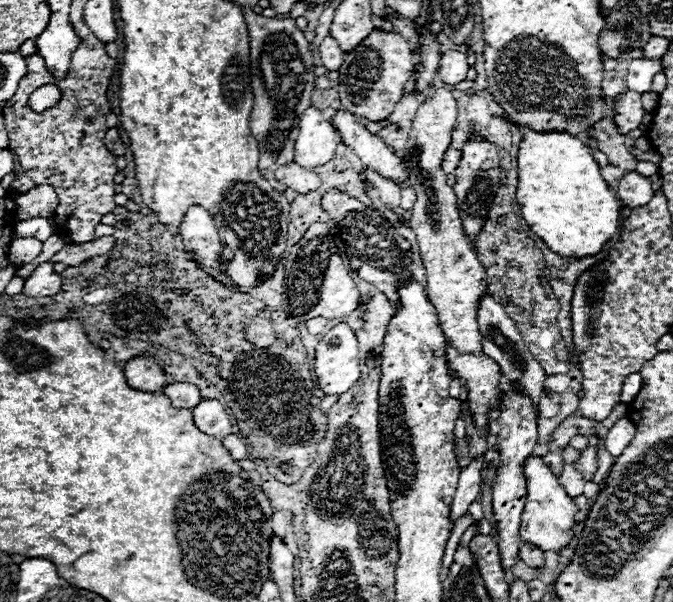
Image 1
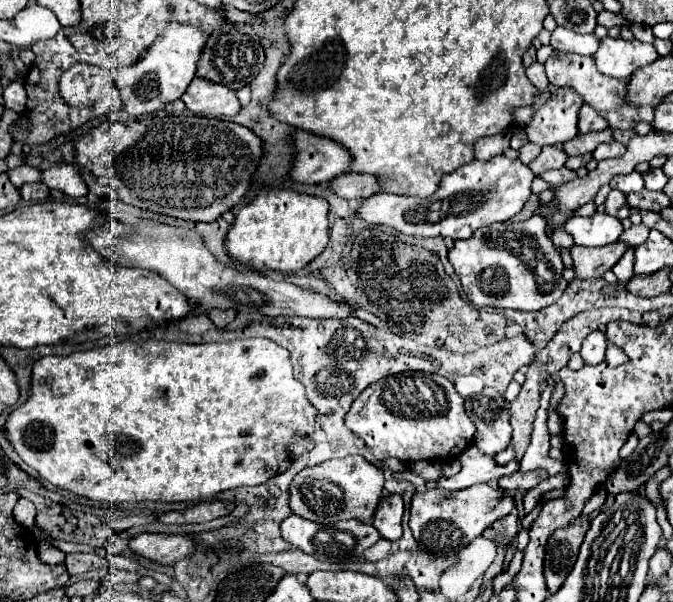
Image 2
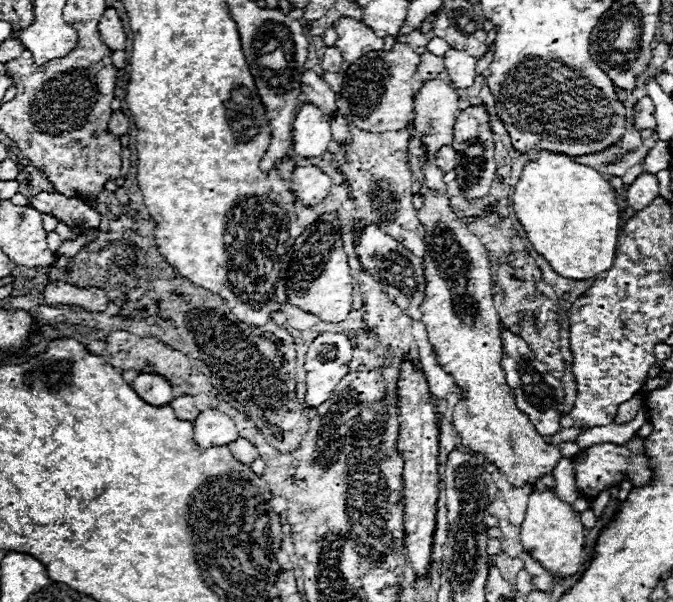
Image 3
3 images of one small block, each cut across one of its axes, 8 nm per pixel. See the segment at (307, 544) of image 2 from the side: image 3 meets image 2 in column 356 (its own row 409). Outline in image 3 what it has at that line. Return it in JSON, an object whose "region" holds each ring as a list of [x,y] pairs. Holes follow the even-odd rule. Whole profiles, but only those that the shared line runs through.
{"region":[[[502,328],[502,340],[504,340],[504,360],[502,360],[502,364],[504,364],[508,386],[512,388],[514,398],[516,398],[516,406],[526,412],[526,416],[530,418],[530,422],[534,424],[534,428],[540,436],[548,438],[548,436],[556,434],[562,428],[560,426],[558,404],[564,400],[564,388],[560,384],[560,380],[556,380],[550,374],[546,364],[536,360],[536,356],[532,354],[528,344],[520,336],[516,336],[508,328]],[[528,386],[534,386],[534,388],[528,388]]]}

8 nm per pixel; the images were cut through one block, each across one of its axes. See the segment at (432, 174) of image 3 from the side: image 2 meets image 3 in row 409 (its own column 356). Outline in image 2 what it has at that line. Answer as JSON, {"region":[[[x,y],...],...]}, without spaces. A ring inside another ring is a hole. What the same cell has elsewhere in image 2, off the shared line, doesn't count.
{"region":[[[354,454],[340,460],[326,460],[318,466],[304,468],[290,484],[290,508],[294,514],[316,524],[334,524],[338,520],[358,518],[362,522],[374,516],[382,498],[384,472],[366,458]]]}

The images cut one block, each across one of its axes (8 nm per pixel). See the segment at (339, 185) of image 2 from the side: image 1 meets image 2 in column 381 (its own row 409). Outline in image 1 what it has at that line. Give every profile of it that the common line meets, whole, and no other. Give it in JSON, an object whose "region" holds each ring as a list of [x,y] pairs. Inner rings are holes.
{"region":[[[188,382],[168,384],[168,386],[162,388],[162,394],[166,394],[172,400],[174,408],[188,408],[188,410],[192,410],[202,400],[200,390],[194,384],[188,384]]]}

